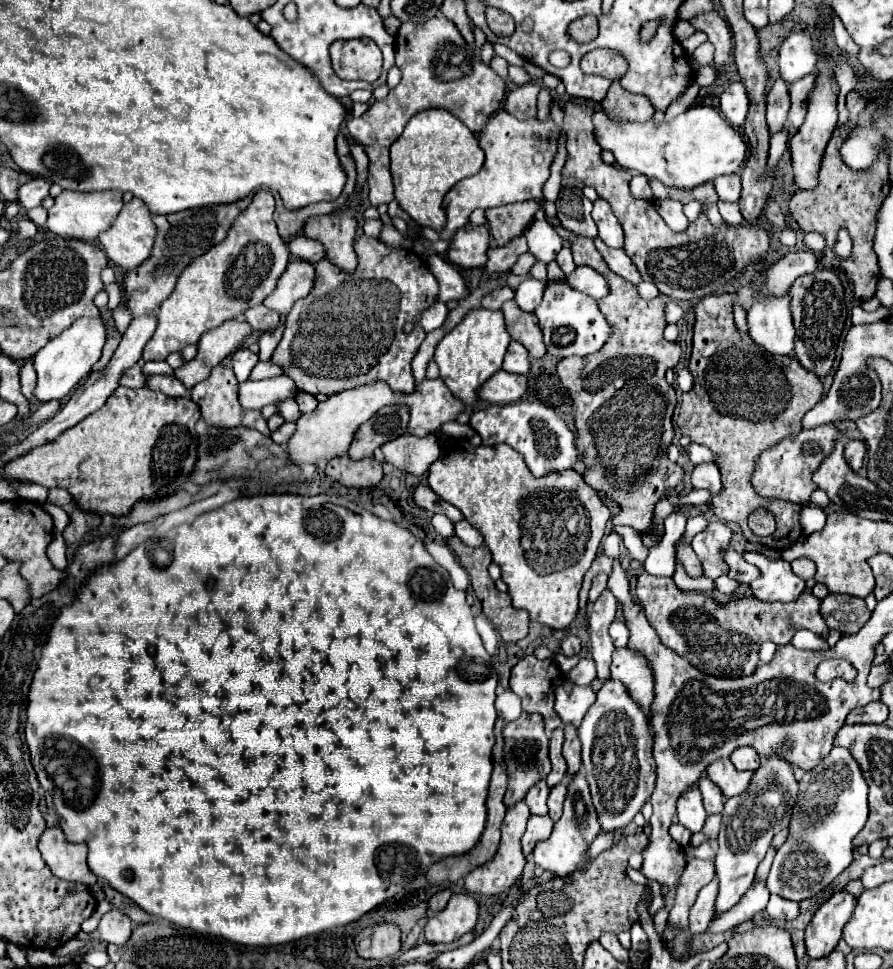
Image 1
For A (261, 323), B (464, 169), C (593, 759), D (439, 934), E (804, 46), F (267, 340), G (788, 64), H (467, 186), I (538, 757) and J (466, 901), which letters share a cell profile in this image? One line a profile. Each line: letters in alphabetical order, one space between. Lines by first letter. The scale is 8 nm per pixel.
A
B
C
D J
E G
F
H
I

